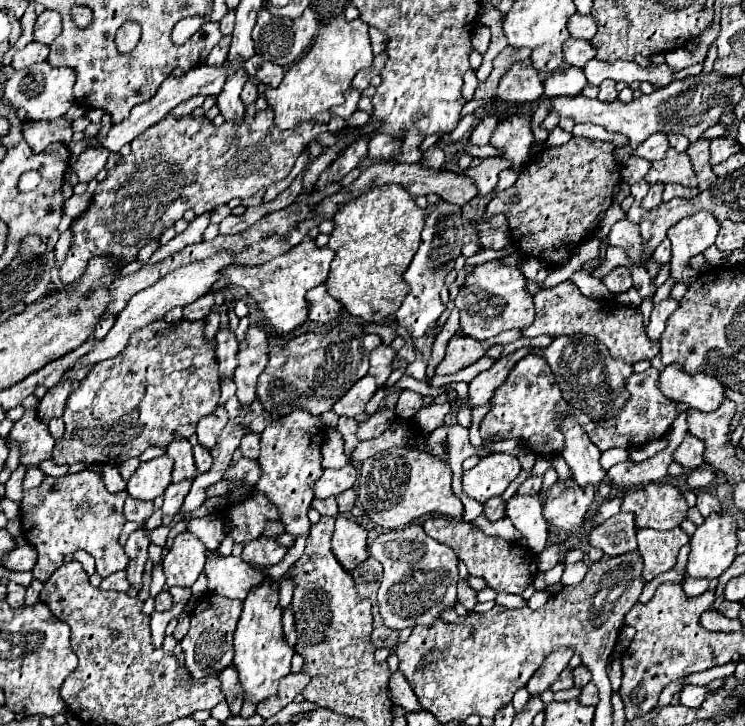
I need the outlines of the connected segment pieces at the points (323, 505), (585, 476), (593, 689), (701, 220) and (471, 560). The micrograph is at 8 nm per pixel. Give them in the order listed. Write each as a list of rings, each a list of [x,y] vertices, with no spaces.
[[[329,498],[329,500],[313,500],[311,504],[321,516],[337,516],[339,510],[337,510],[337,504],[335,504],[335,498]]]
[[[557,414],[555,422],[565,436],[565,448],[561,454],[573,472],[573,480],[579,486],[599,484],[607,474],[599,464],[601,452],[593,446],[593,442],[573,416]]]
[[[589,682],[587,686],[583,686],[583,692],[579,696],[579,700],[583,704],[591,704],[591,706],[597,706],[597,700],[599,700],[599,692],[597,692],[597,686],[593,682]]]
[[[697,212],[689,218],[683,218],[673,228],[669,228],[667,238],[673,244],[671,256],[671,276],[677,282],[691,284],[697,280],[697,272],[691,270],[687,264],[695,254],[701,254],[709,248],[719,232],[719,222],[709,212]]]
[[[435,516],[423,522],[423,530],[427,536],[435,538],[437,542],[447,544],[453,548],[455,554],[467,564],[467,570],[471,576],[479,576],[487,582],[489,588],[495,592],[506,592],[511,594],[521,594],[531,580],[537,574],[537,554],[531,552],[527,546],[521,546],[517,542],[507,542],[503,538],[493,538],[483,534],[475,524],[465,522],[465,520],[453,520],[447,516]]]

